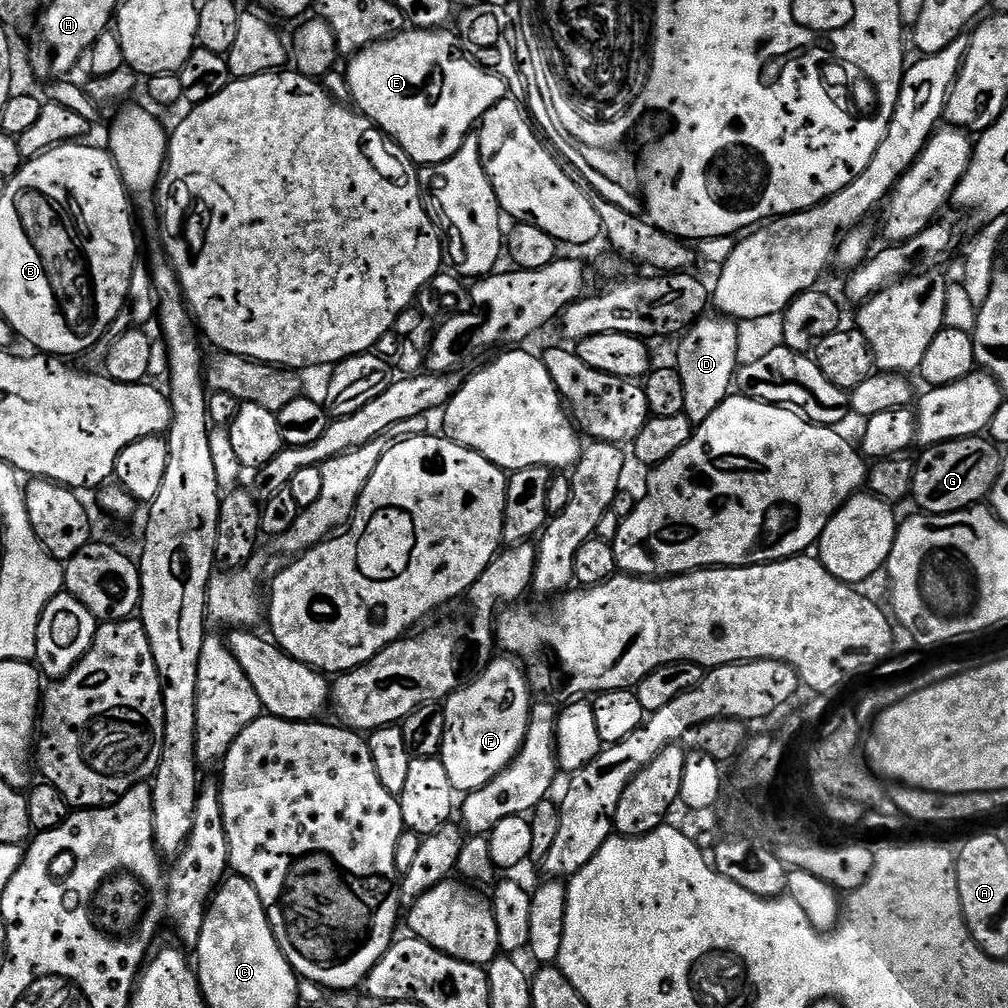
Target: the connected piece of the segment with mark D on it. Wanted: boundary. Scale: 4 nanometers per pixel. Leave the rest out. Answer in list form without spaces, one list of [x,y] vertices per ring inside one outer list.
[[[708,314],[696,321],[679,337],[680,349],[676,352],[674,367],[680,373],[684,394],[686,394],[686,406],[683,415],[692,421],[693,425],[706,422],[718,406],[733,391],[736,370],[739,365],[738,342],[739,323],[729,320],[719,314]]]

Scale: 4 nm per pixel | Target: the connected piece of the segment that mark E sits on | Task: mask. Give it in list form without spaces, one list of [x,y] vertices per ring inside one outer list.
[[[413,27],[411,30],[397,32],[396,35],[390,36],[386,40],[379,40],[376,44],[371,44],[368,48],[364,48],[347,61],[348,76],[346,72],[346,83],[350,86],[350,94],[352,95],[351,103],[355,105],[361,116],[365,116],[367,120],[372,121],[372,123],[392,141],[393,145],[399,148],[400,151],[412,161],[413,165],[416,166],[421,166],[420,164],[435,166],[449,160],[452,155],[460,149],[464,139],[473,135],[474,129],[479,125],[480,121],[484,119],[484,115],[487,114],[499,100],[503,100],[509,95],[508,81],[480,67],[480,65],[472,59],[471,55],[466,54],[459,35],[457,35],[455,31],[448,31],[449,30]]]

